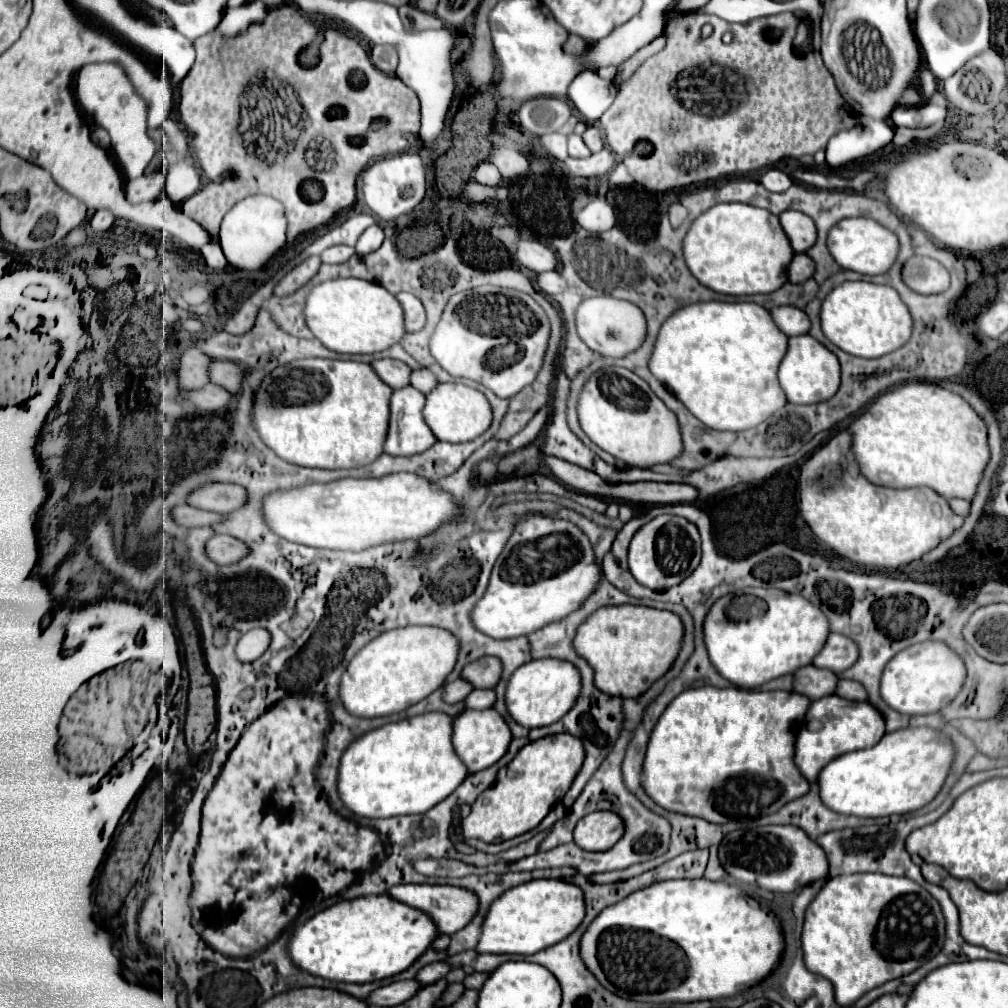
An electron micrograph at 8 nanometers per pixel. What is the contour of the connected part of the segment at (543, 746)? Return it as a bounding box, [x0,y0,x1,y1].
[462,733,584,843]

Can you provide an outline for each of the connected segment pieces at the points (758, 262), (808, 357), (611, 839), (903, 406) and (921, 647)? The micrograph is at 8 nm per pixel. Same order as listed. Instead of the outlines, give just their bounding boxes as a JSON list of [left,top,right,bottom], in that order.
[[682,203,794,295],[778,335,840,405],[574,811,624,851],[848,383,990,499],[880,641,966,715]]

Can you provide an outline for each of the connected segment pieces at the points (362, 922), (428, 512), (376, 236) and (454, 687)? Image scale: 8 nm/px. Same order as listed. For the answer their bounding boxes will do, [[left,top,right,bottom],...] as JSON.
[[286,895,436,983],[264,473,460,551],[354,225,384,255],[442,679,474,703]]

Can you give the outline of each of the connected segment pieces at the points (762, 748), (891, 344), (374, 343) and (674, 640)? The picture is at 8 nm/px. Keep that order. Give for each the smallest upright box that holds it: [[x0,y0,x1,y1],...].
[[642,687,810,823],[820,281,912,359],[304,279,404,355],[572,605,682,697]]

